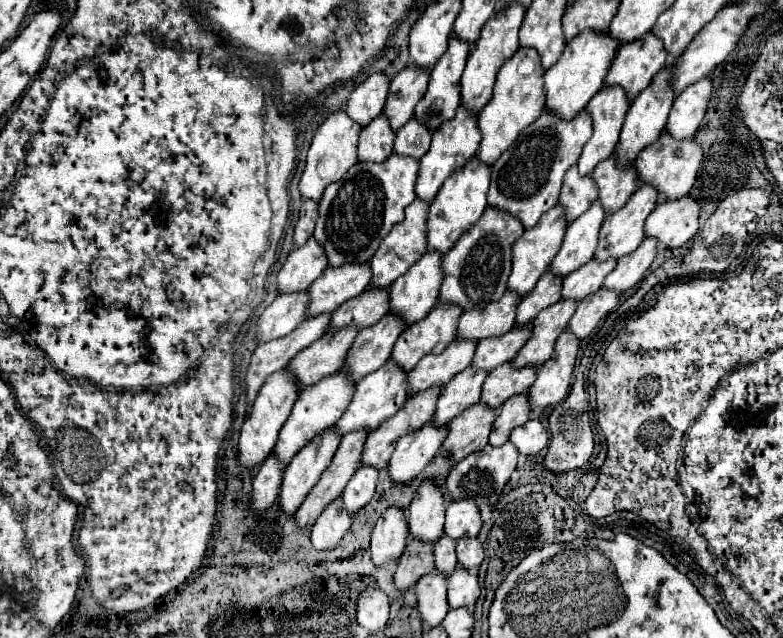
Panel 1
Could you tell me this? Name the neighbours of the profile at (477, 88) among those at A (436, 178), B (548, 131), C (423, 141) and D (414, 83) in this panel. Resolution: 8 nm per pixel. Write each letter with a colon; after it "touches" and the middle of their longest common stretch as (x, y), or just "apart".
A: touches (466, 111)
B: apart
C: apart
D: apart

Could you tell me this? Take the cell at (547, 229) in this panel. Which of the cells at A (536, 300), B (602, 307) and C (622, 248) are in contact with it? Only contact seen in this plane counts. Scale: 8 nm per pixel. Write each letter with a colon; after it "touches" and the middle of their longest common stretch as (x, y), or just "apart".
A: touches (535, 284)
B: apart
C: apart

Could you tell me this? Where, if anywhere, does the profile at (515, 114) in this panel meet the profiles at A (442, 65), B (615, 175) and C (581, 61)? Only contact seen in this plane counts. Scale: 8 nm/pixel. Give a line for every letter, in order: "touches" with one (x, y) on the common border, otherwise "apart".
A: apart
B: apart
C: touches (543, 90)

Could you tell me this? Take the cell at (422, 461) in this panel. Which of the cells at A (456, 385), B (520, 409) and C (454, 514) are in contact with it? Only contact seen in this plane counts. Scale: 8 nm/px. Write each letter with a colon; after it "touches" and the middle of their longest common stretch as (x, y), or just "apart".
A: touches (436, 425)
B: apart
C: apart

